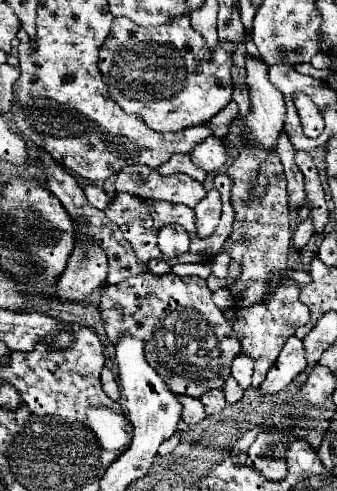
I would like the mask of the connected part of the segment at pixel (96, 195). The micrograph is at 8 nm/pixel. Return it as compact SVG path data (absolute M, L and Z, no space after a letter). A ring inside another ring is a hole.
M86 185L86 197L90 201L90 205L94 205L96 209L106 209L106 205L112 201L102 187L98 185Z

